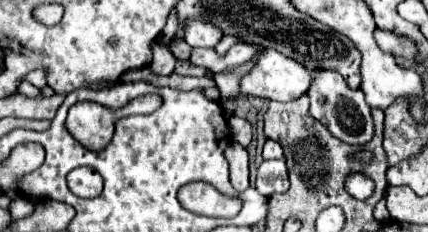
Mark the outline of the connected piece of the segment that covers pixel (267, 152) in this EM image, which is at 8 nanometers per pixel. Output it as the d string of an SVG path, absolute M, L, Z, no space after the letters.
M266 141L264 143L264 159L280 159L282 157L282 147L276 141Z

